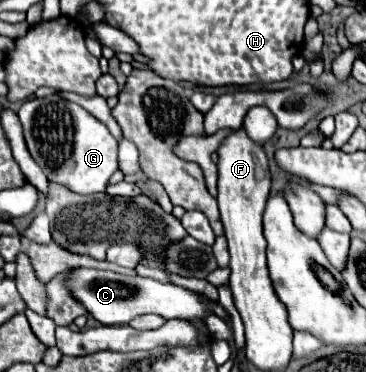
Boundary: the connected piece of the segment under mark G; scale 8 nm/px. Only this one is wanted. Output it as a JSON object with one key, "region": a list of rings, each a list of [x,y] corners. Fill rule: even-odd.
{"region":[[[58,94],[28,98],[18,116],[24,126],[26,146],[50,182],[64,184],[78,194],[106,190],[108,178],[118,170],[118,142],[98,118]]]}

